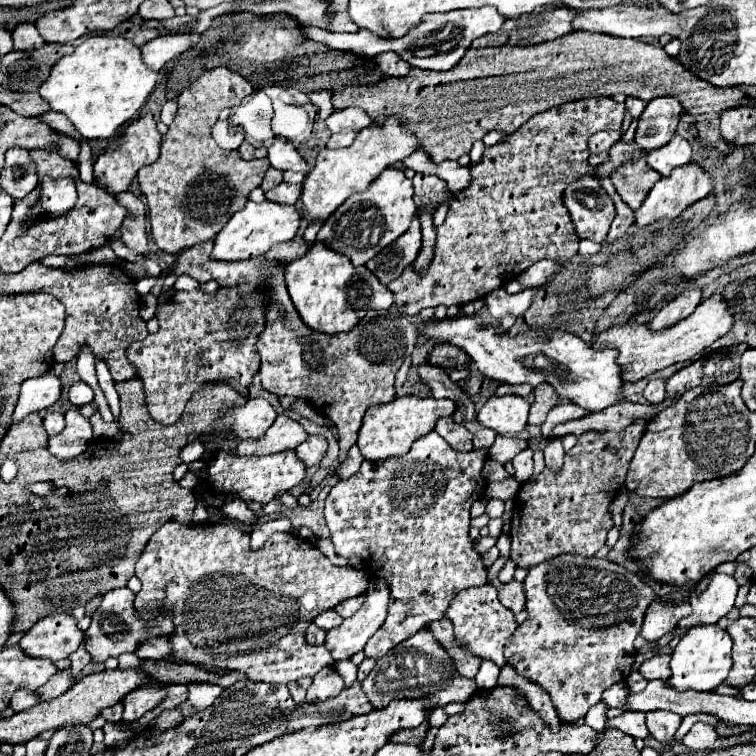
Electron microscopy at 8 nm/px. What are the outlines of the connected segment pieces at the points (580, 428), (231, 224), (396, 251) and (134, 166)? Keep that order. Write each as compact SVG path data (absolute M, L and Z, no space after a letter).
M620 401L600 413L590 413L582 419L568 421L564 425L556 425L556 429L552 429L550 437L564 437L564 435L580 437L582 433L588 433L588 431L624 431L630 423L634 423L638 419L646 419L652 413L654 413L654 405L650 405L650 403L640 405L640 403Z
M248 201L240 213L234 213L232 219L224 225L224 229L216 235L216 243L212 249L212 259L218 261L244 261L264 255L274 243L288 241L296 235L300 227L300 213L294 205L280 205L272 201L254 203Z
M414 217L410 229L402 237L398 237L392 245L382 249L376 257L372 257L372 261L368 261L366 267L378 277L382 285L388 285L396 277L400 277L400 273L408 265L414 263L414 257L420 251L420 245L422 245L420 221Z
M146 115L146 117L138 119L138 121L132 121L128 125L128 129L126 129L124 143L120 147L116 147L114 151L112 149L110 151L102 151L96 157L96 163L94 163L96 185L100 185L100 189L104 189L106 193L112 193L112 195L128 191L128 187L130 187L132 179L136 177L138 169L142 169L144 165L152 165L158 159L160 143L162 143L162 135L158 133L152 115Z

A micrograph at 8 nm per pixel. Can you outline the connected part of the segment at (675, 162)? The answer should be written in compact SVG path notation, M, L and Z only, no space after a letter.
M674 135L670 139L670 143L666 143L664 147L656 149L656 151L650 151L650 155L646 157L646 163L662 173L664 177L676 169L676 167L682 167L682 165L688 165L692 161L692 149L690 149L690 143L686 139L682 139L680 135Z

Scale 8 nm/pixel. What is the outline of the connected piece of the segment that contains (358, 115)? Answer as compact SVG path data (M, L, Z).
M350 107L344 111L336 111L326 119L326 127L332 133L338 133L342 129L364 129L372 123L372 119L368 117L368 113L364 113L358 107Z

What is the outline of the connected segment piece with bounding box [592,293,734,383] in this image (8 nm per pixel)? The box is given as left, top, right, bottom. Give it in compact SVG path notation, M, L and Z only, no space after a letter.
M714 293L712 297L704 299L690 317L678 321L672 327L666 327L662 331L652 331L648 323L612 327L612 329L600 333L592 341L592 345L596 345L596 349L620 351L618 365L622 369L622 377L624 377L624 381L634 383L634 381L640 381L640 379L648 377L650 373L660 371L668 365L692 361L698 353L702 353L706 347L710 347L718 337L726 335L732 329L732 323L734 323L734 319L728 313L728 307L726 307L722 293Z

